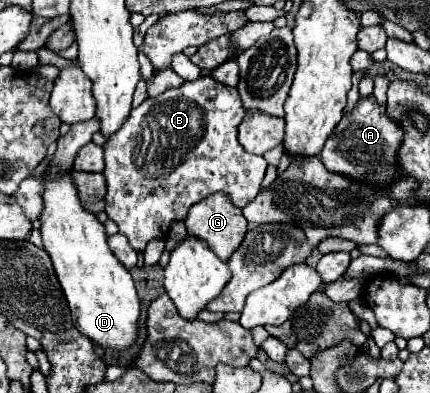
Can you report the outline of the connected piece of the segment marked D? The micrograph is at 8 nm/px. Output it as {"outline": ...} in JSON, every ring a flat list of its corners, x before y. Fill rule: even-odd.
{"outline":[[70,173,46,179,44,185,46,205,40,217,40,233,44,249,54,263,54,271,62,285,76,329,104,349,128,351,136,343,140,319,140,299,128,269,124,269,112,255,106,243,104,225,96,219,96,215,84,211]]}

